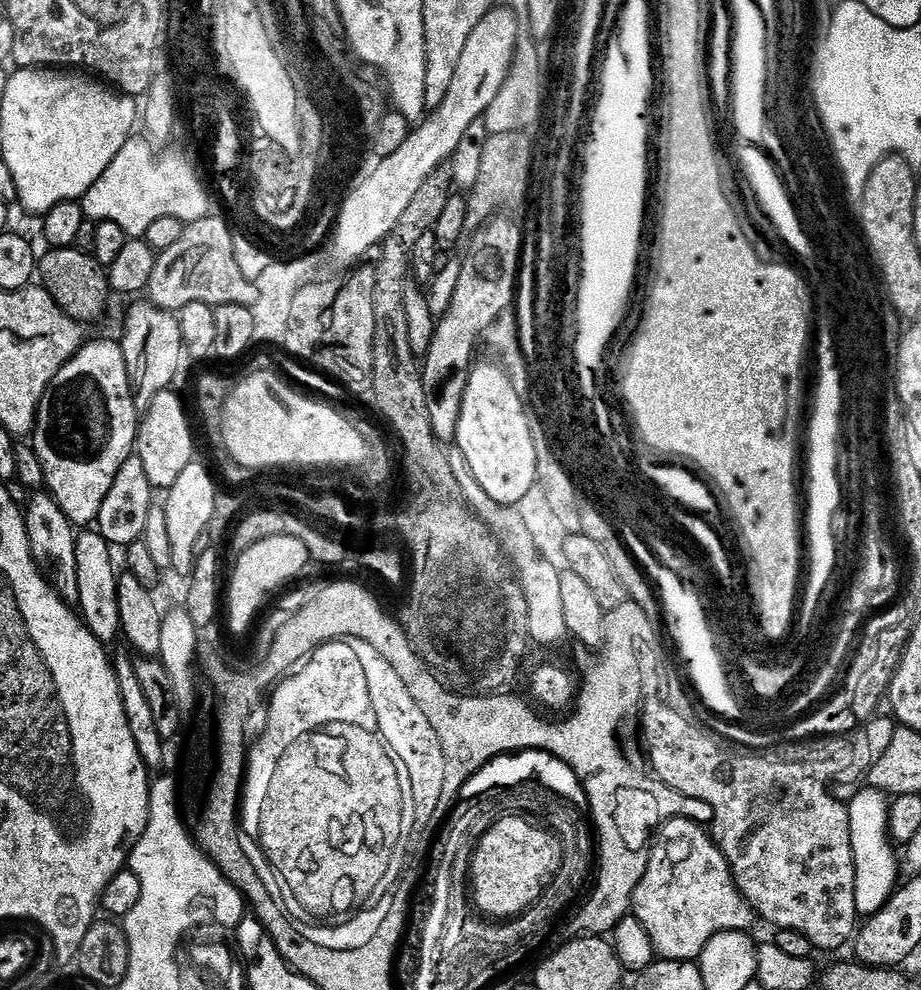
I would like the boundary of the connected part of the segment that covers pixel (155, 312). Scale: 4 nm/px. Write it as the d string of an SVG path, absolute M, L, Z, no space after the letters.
M150 302L143 303L134 305L124 320L122 347L128 367L128 381L134 389L136 407L147 410L156 394L173 387L172 379L180 368L184 343L180 337L179 319L173 313L155 308Z

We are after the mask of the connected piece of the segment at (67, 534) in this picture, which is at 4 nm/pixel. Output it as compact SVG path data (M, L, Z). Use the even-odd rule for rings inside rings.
M40 490L29 499L26 509L28 541L32 551L32 561L52 585L60 599L72 606L78 601L78 558L76 557L76 537L73 524L62 514L56 499L47 491Z

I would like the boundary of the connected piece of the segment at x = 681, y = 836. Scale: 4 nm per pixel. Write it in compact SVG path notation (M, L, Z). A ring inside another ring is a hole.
M685 816L666 821L655 833L654 843L648 854L646 874L642 874L642 882L638 882L634 890L630 912L638 918L638 922L642 922L646 934L650 934L650 942L654 942L654 950L661 960L696 962L699 961L706 944L720 931L749 931L750 926L744 920L724 920L721 924L712 924L708 929L704 929L708 916L715 914L719 904L726 903L728 899L737 901L741 899L740 891L722 850L715 842L709 843L709 840L709 829L697 821L687 820ZM706 842L709 843L709 848L704 848ZM644 908L664 908L664 910L678 910L678 912L644 912Z

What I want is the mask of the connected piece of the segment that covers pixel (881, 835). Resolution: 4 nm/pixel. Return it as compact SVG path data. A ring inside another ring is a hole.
M864 786L846 804L850 818L850 842L854 850L854 902L857 913L864 918L882 910L898 887L898 852L888 835L889 803L889 797L883 792Z

